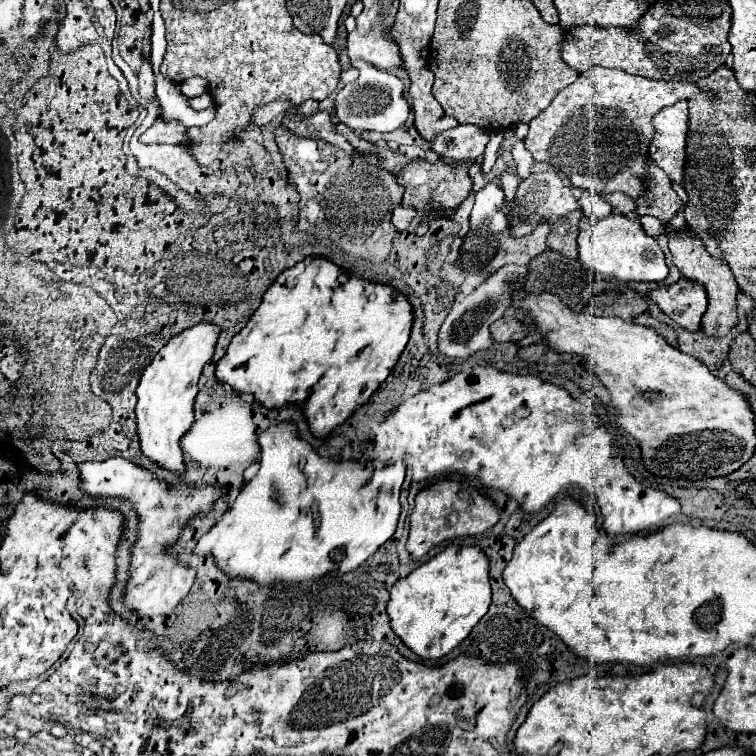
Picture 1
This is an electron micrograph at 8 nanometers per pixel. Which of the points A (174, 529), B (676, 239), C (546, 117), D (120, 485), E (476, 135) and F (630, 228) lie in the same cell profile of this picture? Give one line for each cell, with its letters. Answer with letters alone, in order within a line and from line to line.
A D
B
C
E
F

